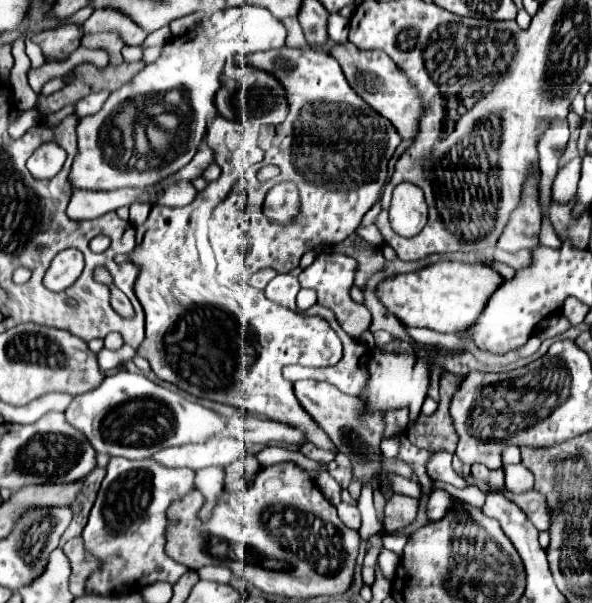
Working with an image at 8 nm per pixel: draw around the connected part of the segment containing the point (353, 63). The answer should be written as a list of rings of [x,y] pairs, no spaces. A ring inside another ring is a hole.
[[[351,42],[337,44],[331,50],[331,56],[341,64],[343,74],[353,86],[353,90],[381,116],[393,122],[399,136],[403,138],[403,146],[409,148],[417,138],[419,122],[421,122],[421,116],[425,114],[425,104],[421,104],[421,96],[413,88],[405,72],[401,72],[401,68],[397,68],[397,64],[393,64],[393,60],[389,60],[389,56],[383,50],[361,50]]]

